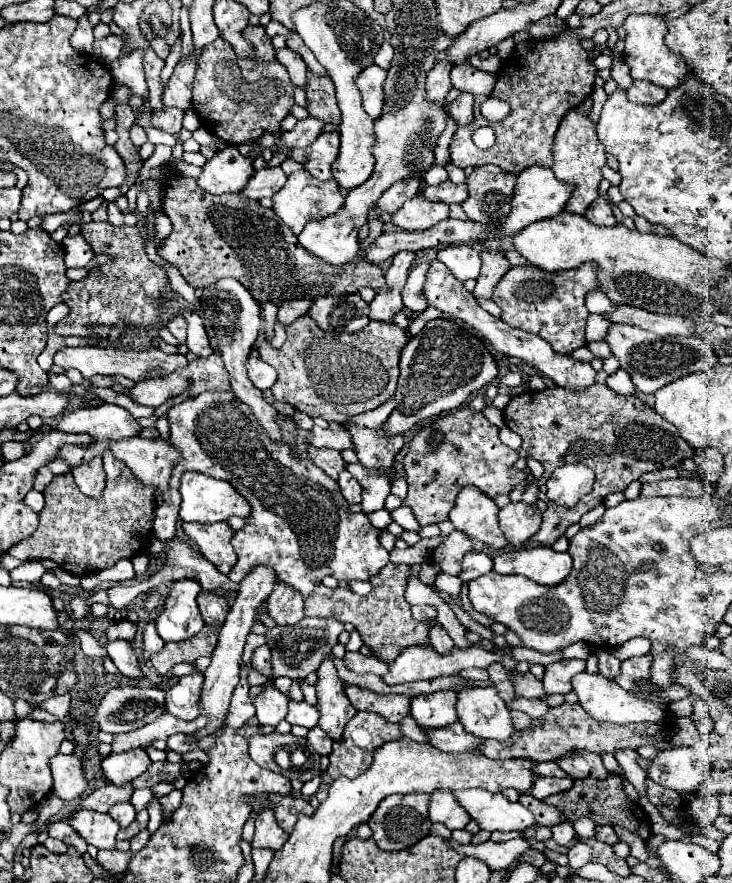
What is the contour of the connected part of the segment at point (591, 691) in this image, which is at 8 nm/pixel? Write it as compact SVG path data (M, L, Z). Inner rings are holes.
M581 672L573 676L573 692L579 696L579 704L585 708L585 712L593 716L595 720L605 720L615 724L633 724L633 722L665 722L665 718L671 716L667 706L641 700L633 692L623 690L615 680L605 678L603 674Z

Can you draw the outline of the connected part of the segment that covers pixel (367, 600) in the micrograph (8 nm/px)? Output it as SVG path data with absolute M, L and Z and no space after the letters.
M389 562L377 576L371 578L373 592L367 596L359 596L347 588L331 590L325 586L317 586L317 590L305 600L305 614L319 618L335 618L339 622L351 622L359 630L363 642L375 652L375 656L379 656L383 662L393 662L393 658L397 658L401 650L409 646L431 646L429 626L437 622L435 618L417 622L411 616L411 606L409 602L405 602L409 576L411 566Z

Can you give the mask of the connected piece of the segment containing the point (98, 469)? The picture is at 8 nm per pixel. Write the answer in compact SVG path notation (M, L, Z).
M93 460L85 466L77 466L71 470L79 490L85 494L85 496L91 496L91 498L99 498L103 494L103 488L105 488L105 470L103 470L103 462L101 460Z

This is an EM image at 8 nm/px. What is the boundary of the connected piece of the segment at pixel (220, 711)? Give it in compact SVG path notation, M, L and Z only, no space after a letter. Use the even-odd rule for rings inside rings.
M253 570L253 574L247 574L241 580L241 590L237 592L235 604L231 606L225 626L221 628L219 634L219 644L213 650L213 660L209 664L209 668L203 672L205 676L205 684L203 684L203 698L201 698L201 714L209 716L209 728L201 730L201 734L193 734L189 736L191 740L195 738L203 738L209 736L213 732L217 732L227 716L229 710L229 700L231 700L231 692L233 688L239 684L239 660L243 654L243 646L247 640L247 634L251 632L251 626L255 624L255 614L257 608L265 602L265 598L269 598L269 594L273 592L273 570Z

